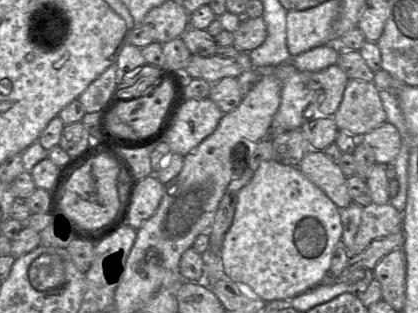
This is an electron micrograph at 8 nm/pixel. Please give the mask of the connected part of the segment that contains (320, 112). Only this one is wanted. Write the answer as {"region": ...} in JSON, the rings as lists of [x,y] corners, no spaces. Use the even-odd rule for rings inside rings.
{"region":[[[290,63],[268,70],[281,82],[281,103],[274,116],[271,132],[286,132],[300,129],[308,120],[319,117],[333,117],[338,110],[345,88],[350,80],[338,64],[318,72],[301,72]]]}

